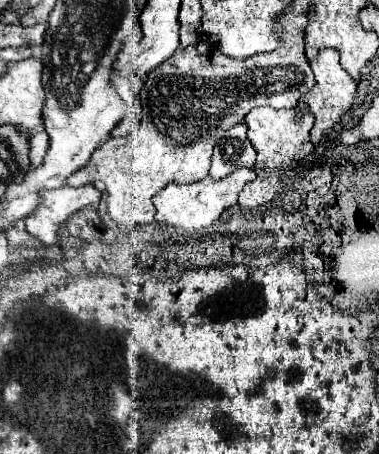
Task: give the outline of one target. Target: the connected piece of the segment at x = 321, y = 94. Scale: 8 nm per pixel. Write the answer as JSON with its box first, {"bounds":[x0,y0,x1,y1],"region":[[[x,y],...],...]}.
{"bounds":[302,49,356,145],"region":[[[318,49],[318,55],[310,61],[310,67],[314,71],[316,85],[302,97],[302,101],[308,105],[308,111],[314,115],[314,127],[310,131],[310,139],[314,145],[318,145],[324,137],[324,131],[332,129],[336,123],[340,123],[342,115],[354,105],[356,99],[356,83],[354,79],[344,71],[340,65],[340,57],[336,49]]]}

